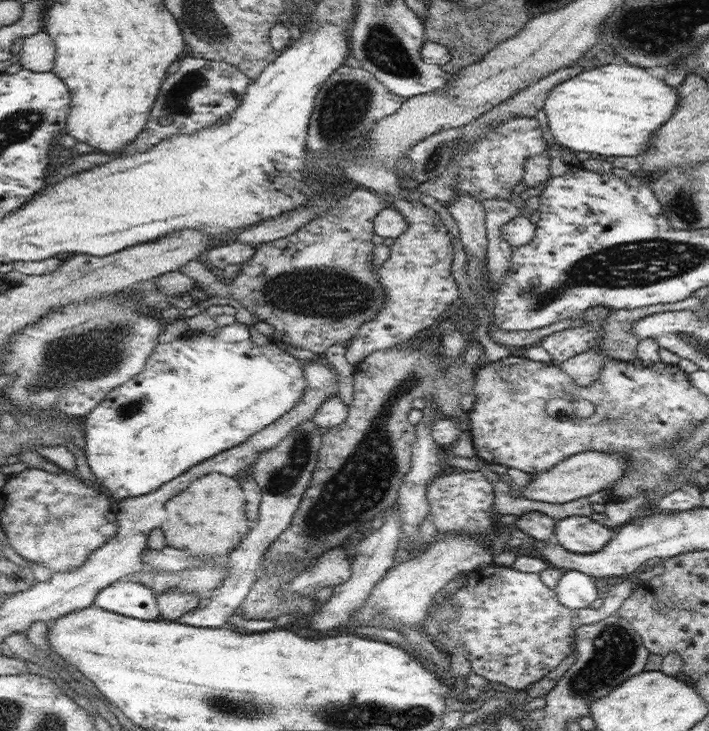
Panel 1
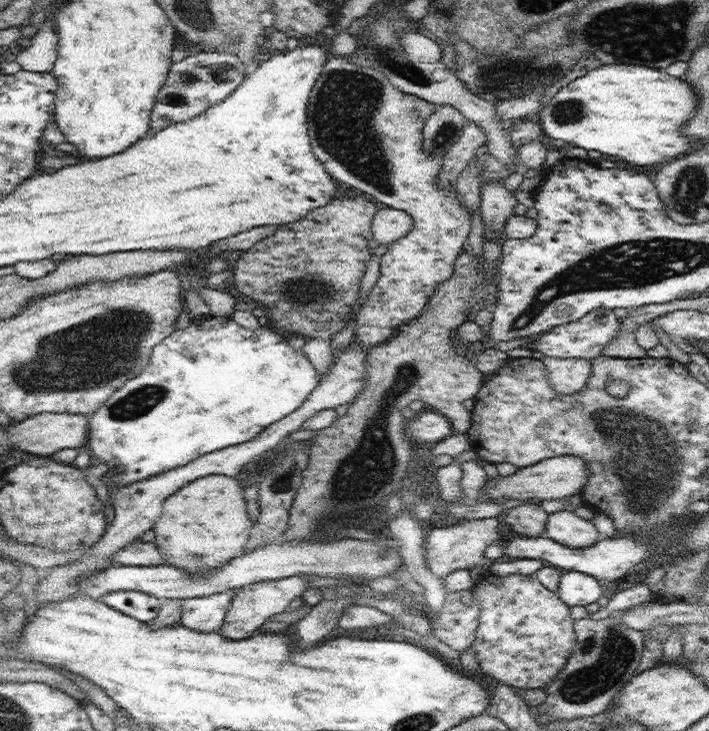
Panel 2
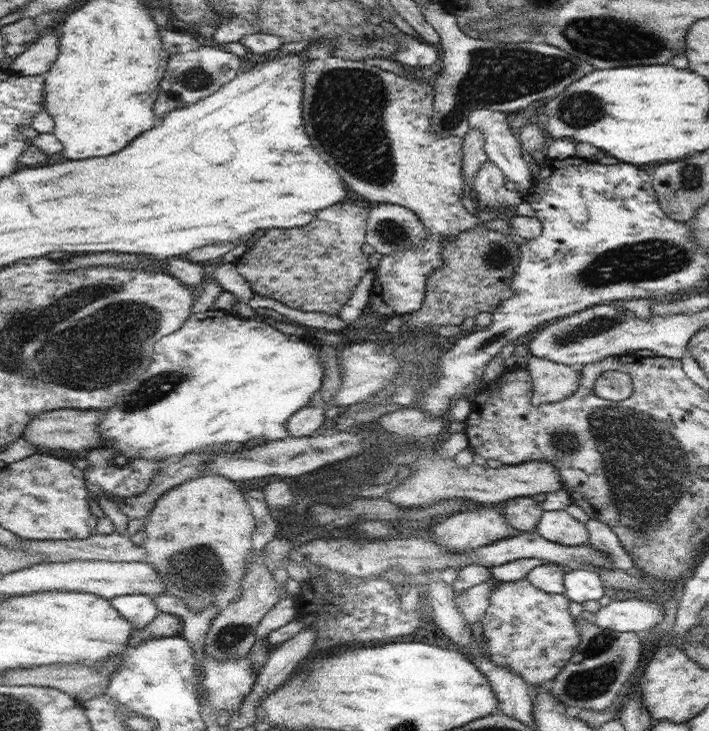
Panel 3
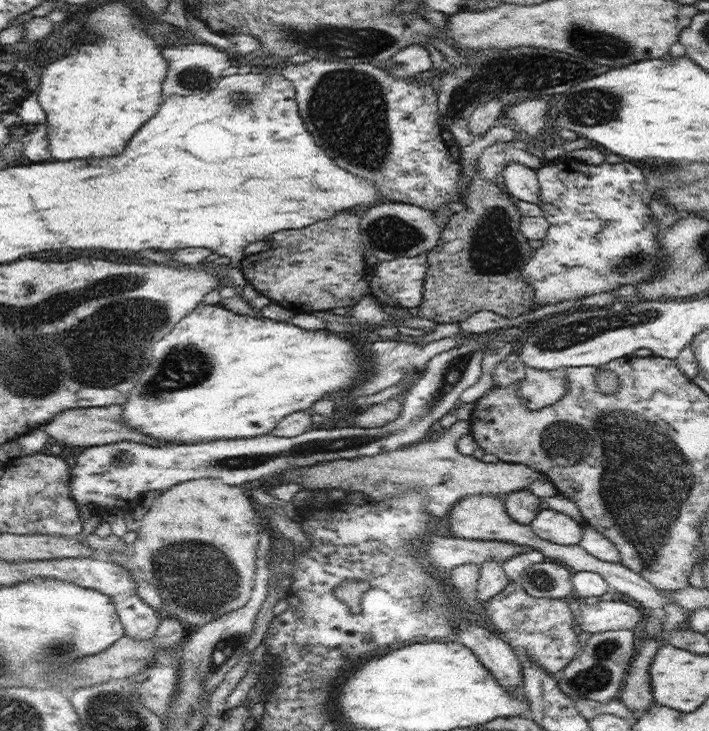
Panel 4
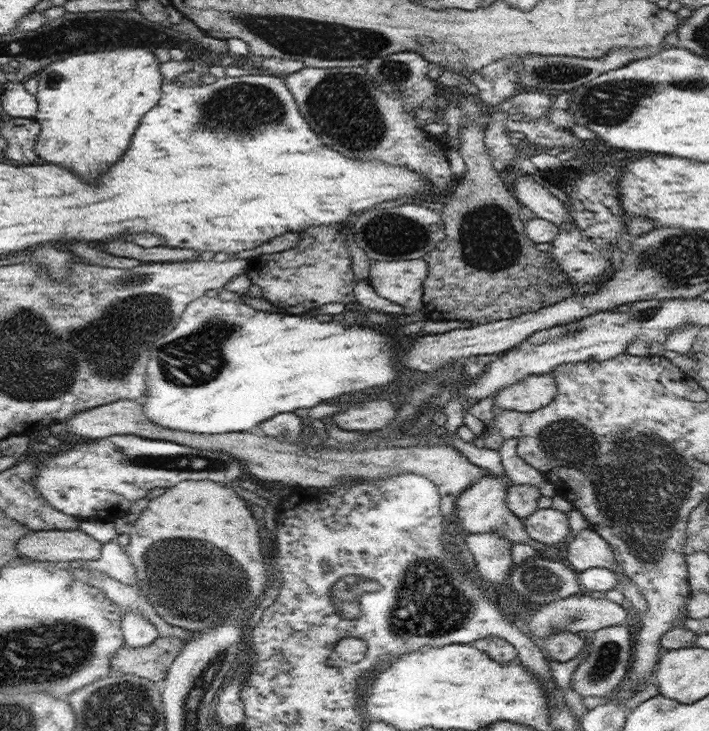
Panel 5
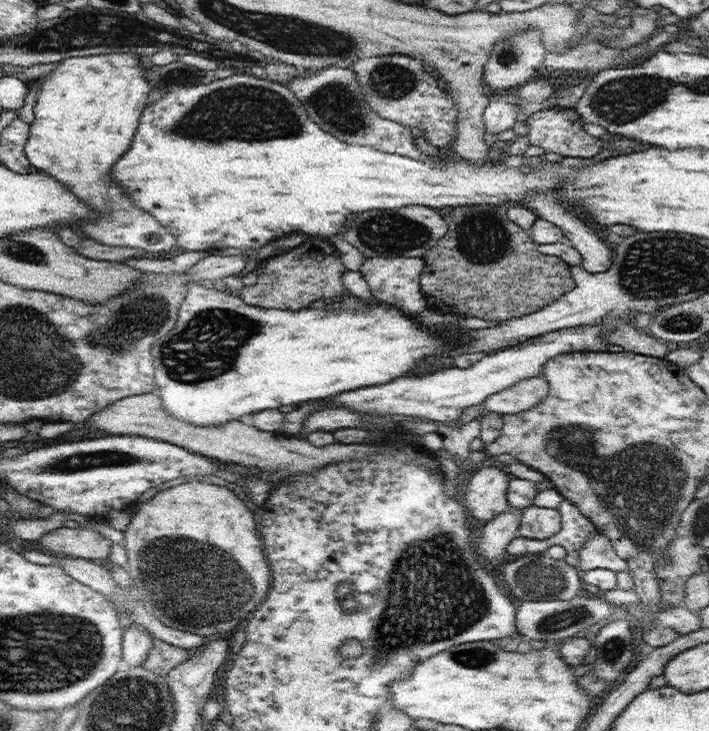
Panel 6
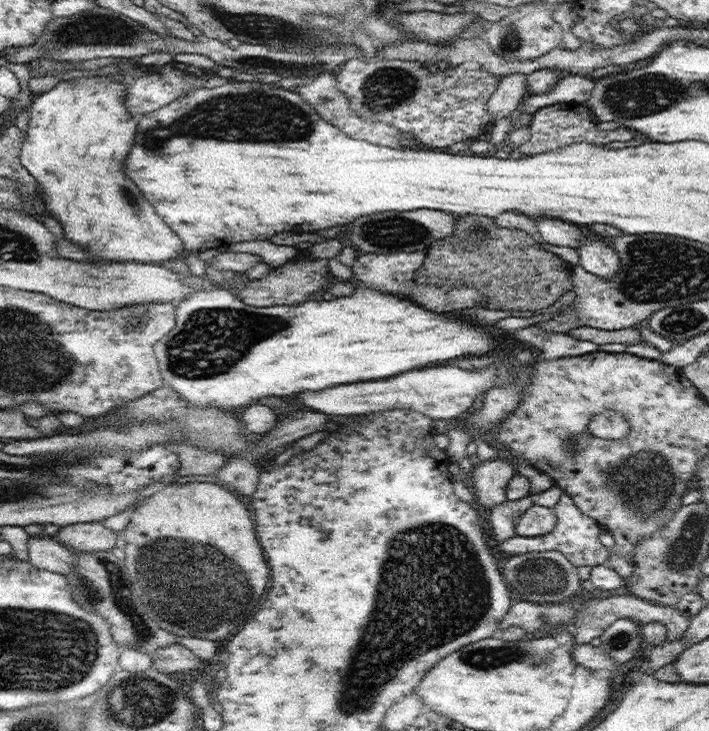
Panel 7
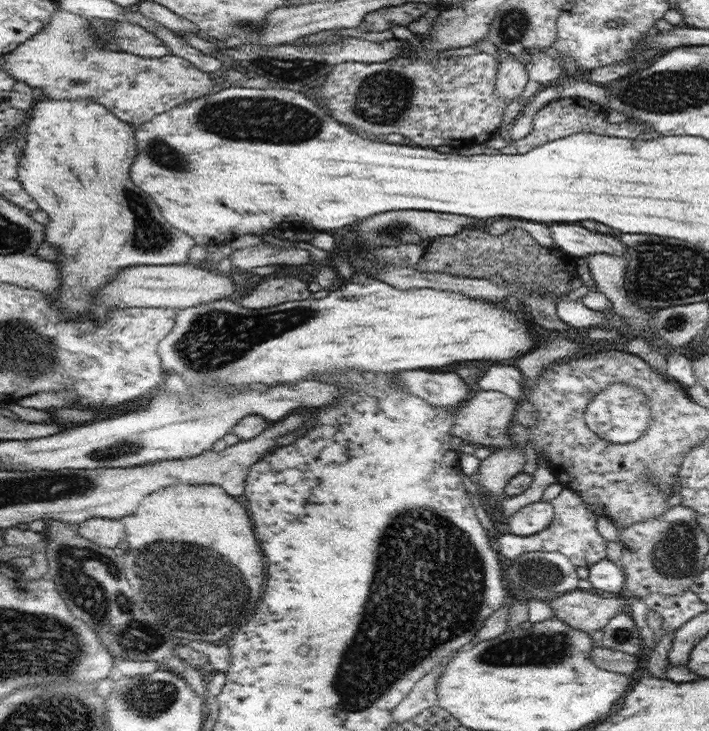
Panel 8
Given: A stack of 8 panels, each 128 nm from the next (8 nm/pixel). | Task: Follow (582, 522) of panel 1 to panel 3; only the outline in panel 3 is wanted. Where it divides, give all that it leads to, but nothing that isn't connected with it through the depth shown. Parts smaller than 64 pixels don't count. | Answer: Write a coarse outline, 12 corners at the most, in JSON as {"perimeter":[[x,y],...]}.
{"perimeter":[[566,509],[543,511],[536,532],[566,546],[586,545],[587,526]]}

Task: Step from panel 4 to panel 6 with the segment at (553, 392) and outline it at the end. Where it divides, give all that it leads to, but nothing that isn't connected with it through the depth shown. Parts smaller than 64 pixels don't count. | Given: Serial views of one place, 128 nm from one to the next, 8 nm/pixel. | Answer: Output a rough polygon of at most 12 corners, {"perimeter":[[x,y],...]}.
{"perimeter":[[541,376],[513,384],[481,405],[496,414],[518,414],[550,393]]}

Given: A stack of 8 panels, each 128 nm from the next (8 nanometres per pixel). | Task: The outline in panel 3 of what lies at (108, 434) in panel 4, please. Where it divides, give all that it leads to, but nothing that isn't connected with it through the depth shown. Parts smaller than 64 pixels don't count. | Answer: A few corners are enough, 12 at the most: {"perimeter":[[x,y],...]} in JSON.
{"perimeter":[[57,409],[33,416],[23,438],[38,448],[102,446],[108,410]]}

